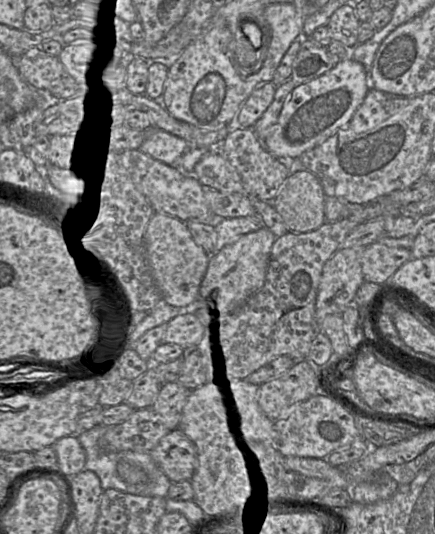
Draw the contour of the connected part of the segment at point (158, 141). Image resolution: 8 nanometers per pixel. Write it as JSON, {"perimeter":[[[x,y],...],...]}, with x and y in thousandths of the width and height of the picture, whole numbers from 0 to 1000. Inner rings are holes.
{"perimeter":[[[370,242],[345,243],[320,281],[384,309],[405,311],[411,296],[437,277],[434,268]]]}

